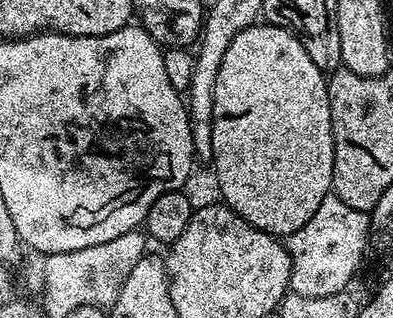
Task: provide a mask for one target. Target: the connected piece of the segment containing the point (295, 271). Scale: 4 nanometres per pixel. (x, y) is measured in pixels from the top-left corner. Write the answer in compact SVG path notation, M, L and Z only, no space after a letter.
M332 195L319 203L319 211L292 233L284 242L289 254L289 287L299 295L335 295L350 288L353 276L365 257L365 245L371 241L371 217L355 207L347 207L343 199Z

